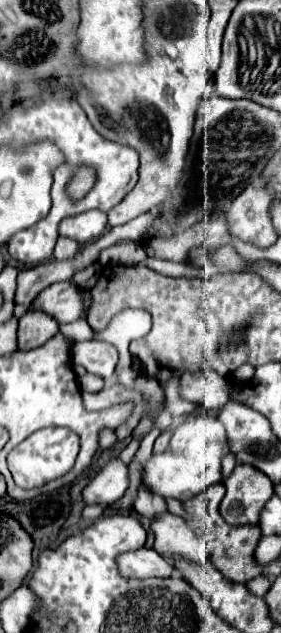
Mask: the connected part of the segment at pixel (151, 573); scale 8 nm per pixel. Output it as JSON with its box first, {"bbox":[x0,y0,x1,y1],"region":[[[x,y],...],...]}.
{"bbox":[117,549,173,579],"region":[[[137,549],[117,557],[117,565],[121,575],[149,579],[149,577],[171,577],[173,565],[163,559],[155,549]]]}

